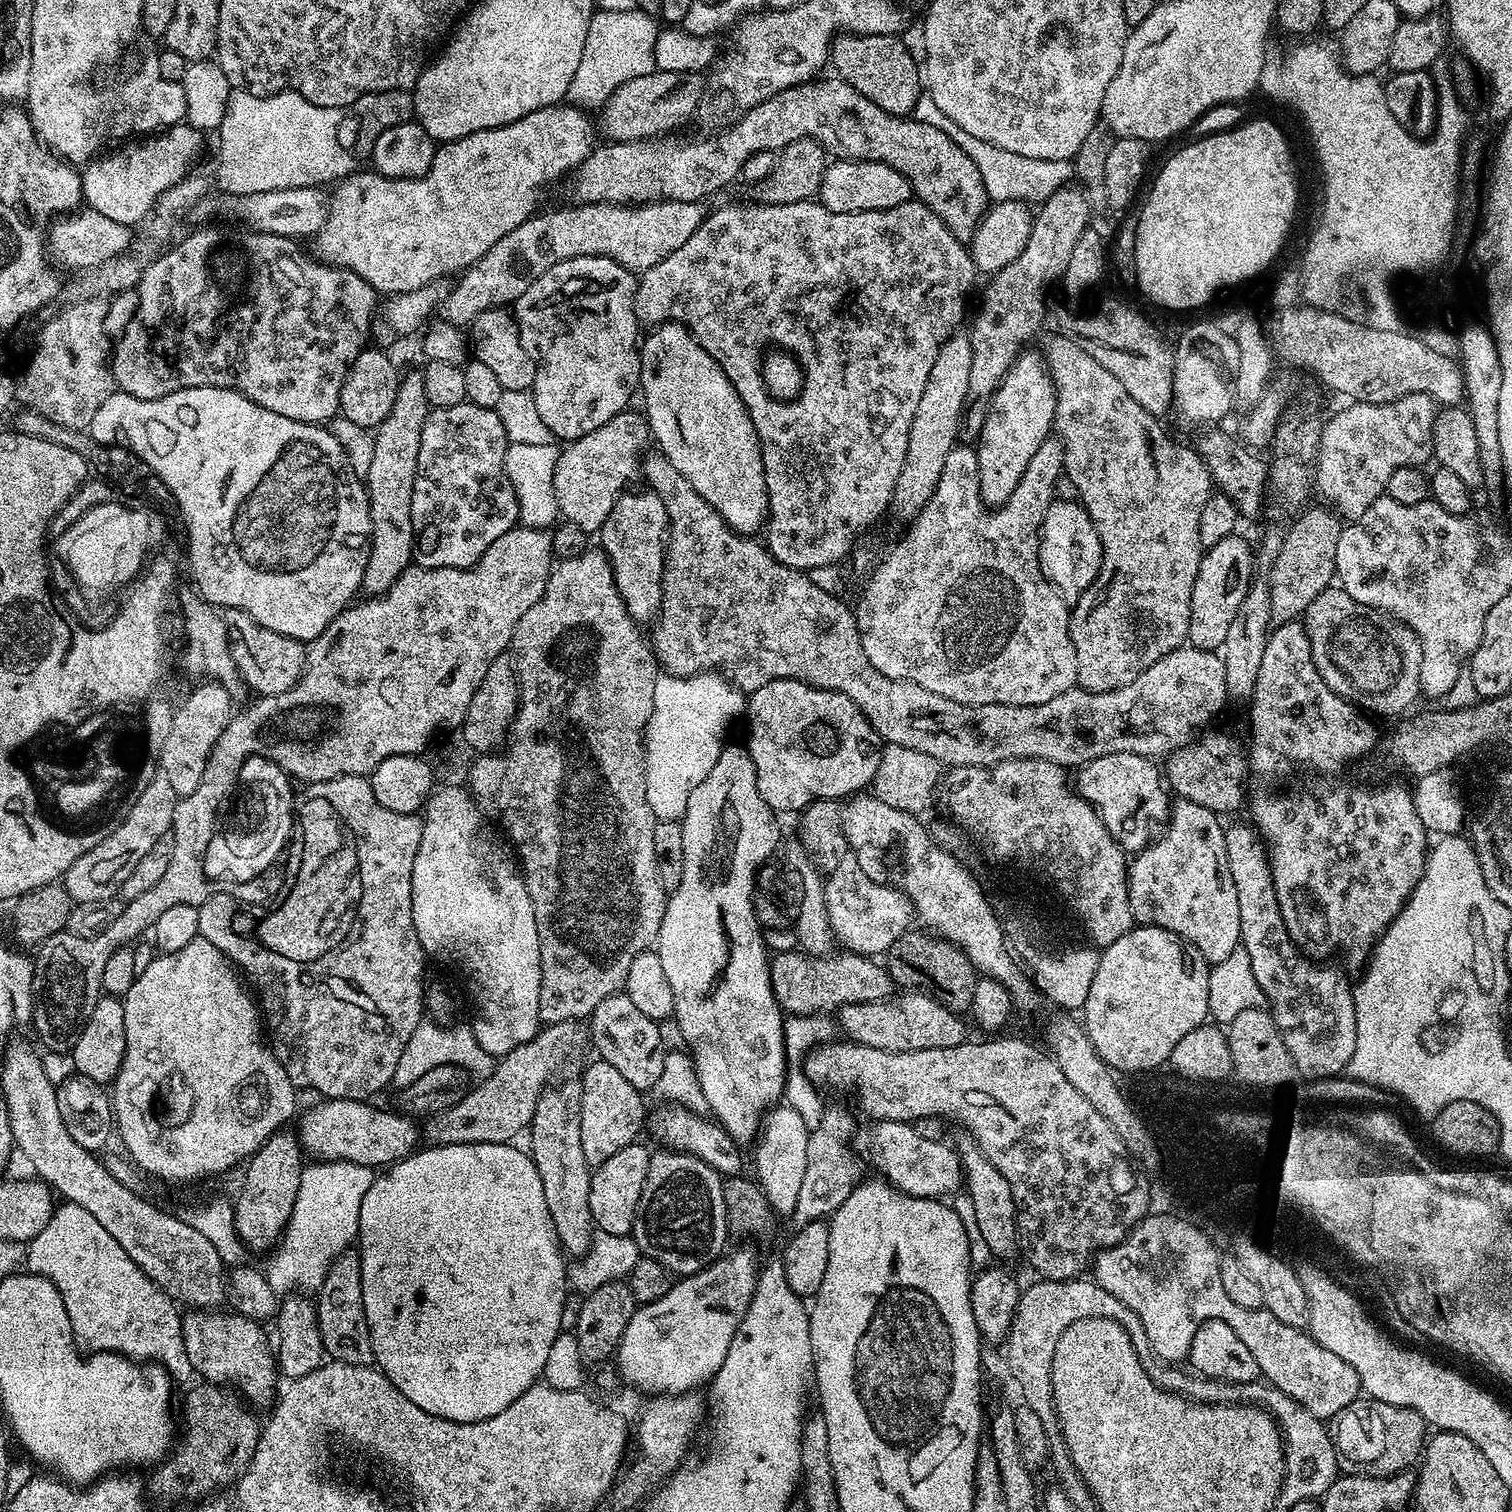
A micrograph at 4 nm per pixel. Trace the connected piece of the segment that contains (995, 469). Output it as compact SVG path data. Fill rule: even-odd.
M1039 351L1021 352L1019 360L1010 366L1004 381L996 388L988 403L988 413L974 447L978 458L980 496L989 506L1005 504L1014 494L1030 458L1038 454L1038 446L1049 439L1054 428L1056 393Z

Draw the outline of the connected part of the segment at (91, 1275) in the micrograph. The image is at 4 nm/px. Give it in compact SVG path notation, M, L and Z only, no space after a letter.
M64 1202L61 1203L61 1205L61 1208L59 1205L59 1207L53 1211L50 1222L46 1222L42 1234L38 1234L38 1238L27 1241L26 1266L28 1264L27 1271L31 1273L31 1275L44 1276L50 1282L54 1282L58 1294L62 1294L62 1302L66 1306L66 1314L70 1318L72 1334L77 1345L88 1354L116 1352L120 1356L126 1356L129 1360L135 1360L137 1362L159 1362L163 1368L168 1371L169 1377L171 1377L177 1385L184 1383L184 1385L187 1385L189 1381L193 1379L194 1373L190 1366L190 1358L186 1358L186 1342L182 1334L182 1316L181 1313L176 1313L177 1305L174 1303L172 1297L165 1294L161 1288L133 1262L130 1258L130 1254L126 1254L126 1250L122 1250L122 1246L118 1246L118 1242L114 1242L114 1238L110 1238L110 1234L106 1229L95 1220L94 1214L89 1214L87 1210L82 1210L82 1206L78 1206L77 1204Z

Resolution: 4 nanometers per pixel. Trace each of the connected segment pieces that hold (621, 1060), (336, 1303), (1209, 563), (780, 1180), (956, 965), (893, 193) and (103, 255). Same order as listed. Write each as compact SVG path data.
M626 994L607 996L598 1002L590 1017L590 1044L599 1059L610 1062L642 1094L652 1090L661 1077L665 1050L659 1040L659 1023L646 1018Z
M349 1250L336 1259L322 1286L315 1293L314 1303L316 1324L320 1327L325 1353L333 1360L341 1360L354 1366L371 1365L374 1357L366 1310L362 1306L362 1266L359 1251Z
M1240 534L1222 538L1222 542L1203 549L1195 565L1198 578L1194 578L1194 590L1190 594L1190 630L1187 643L1191 647L1203 652L1216 652L1222 648L1230 622L1233 622L1252 582L1253 551L1253 545L1248 545Z
M773 1106L768 1109L754 1141L754 1149L756 1148L755 1179L758 1181L760 1189L766 1194L773 1212L784 1218L791 1217L794 1202L798 1202L802 1178L806 1174L806 1142L809 1131L806 1122L802 1122L798 1110L787 1106Z
M909 930L885 952L882 963L887 968L893 985L904 990L919 990L928 993L942 1006L957 1014L971 1009L974 986L978 979L975 966L965 958L955 944L949 944L927 931Z
M839 158L833 159L825 167L818 193L819 203L824 204L826 210L834 210L834 214L890 210L894 206L902 206L910 199L913 199L910 182L902 174L898 174L894 166L869 160Z
M87 206L81 207L75 212L61 214L51 221L46 232L46 252L53 265L61 264L64 268L88 268L95 270L102 262L106 262L115 256L121 256L129 251L132 245L133 229L122 222L114 222L114 218L106 218L106 214L98 214L98 210Z

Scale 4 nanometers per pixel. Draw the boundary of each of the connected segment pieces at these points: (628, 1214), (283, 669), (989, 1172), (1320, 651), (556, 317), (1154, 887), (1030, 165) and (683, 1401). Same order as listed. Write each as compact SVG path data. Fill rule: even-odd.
M637 1142L622 1146L618 1154L595 1165L590 1182L590 1214L593 1225L606 1234L626 1236L631 1233L638 1210L638 1198L642 1198L642 1186L646 1186L646 1170L650 1166L649 1149Z
M227 609L223 618L229 631L234 632L232 657L240 672L241 681L247 687L249 685L260 696L277 696L292 689L300 681L307 660L307 647L303 641L262 627L242 610Z
M963 1134L954 1141L954 1149L960 1156L963 1175L966 1177L966 1195L974 1202L974 1214L978 1222L978 1231L986 1238L986 1246L990 1246L993 1257L1017 1255L1018 1237L1016 1235L1016 1207L1014 1194L1010 1194L1010 1182L1002 1178L1002 1174L986 1158L986 1154L978 1146L971 1134Z
M1330 586L1304 612L1304 633L1310 642L1316 672L1322 674L1326 686L1349 704L1380 716L1396 716L1404 712L1416 696L1421 695L1420 671L1422 646L1416 631L1393 620L1387 612L1367 608L1350 598L1343 588Z
M579 256L578 258L570 258L566 262L558 262L558 266L546 270L546 274L542 274L542 278L538 278L530 286L526 286L526 294L522 294L516 299L514 315L520 327L522 346L526 346L526 350L536 357L536 377L530 389L534 398L534 406L538 406L538 415L541 416L542 422L546 422L546 426L550 426L553 437L557 441L571 442L590 434L590 430L598 430L598 426L610 422L610 418L614 418L631 405L628 403L632 400L632 391L635 393L640 387L638 336L636 340L638 321L634 310L636 281L637 277L633 273L610 258L605 256Z
M1183 799L1177 804L1170 812L1176 844L1149 846L1135 853L1136 861L1131 861L1128 897L1132 919L1140 926L1165 928L1195 946L1205 960L1217 964L1240 943L1238 890L1234 890L1226 858L1226 828L1220 825L1219 815L1202 806Z
M922 94L915 104L913 119L926 122L927 125L936 126L942 130L952 141L956 142L970 160L978 167L978 172L983 175L983 186L987 192L989 201L1022 200L1030 204L1041 204L1046 198L1064 185L1067 185L1074 176L1071 161L1062 159L1032 159L1025 158L1020 154L1013 154L1010 151L1002 150L993 143L983 142L982 139L974 137L951 122L942 110L938 109L934 100L926 94Z
M699 1391L684 1392L680 1396L666 1396L663 1394L653 1395L644 1404L644 1409L640 1412L636 1424L634 1420L634 1444L640 1447L640 1457L633 1462L632 1468L625 1467L622 1475L617 1479L611 1493L610 1500L613 1500L620 1508L632 1508L636 1503L643 1501L652 1495L657 1487L663 1485L668 1477L677 1471L680 1459L688 1452L688 1447L692 1444L692 1435L696 1432L696 1427L706 1420L706 1400L700 1397Z

